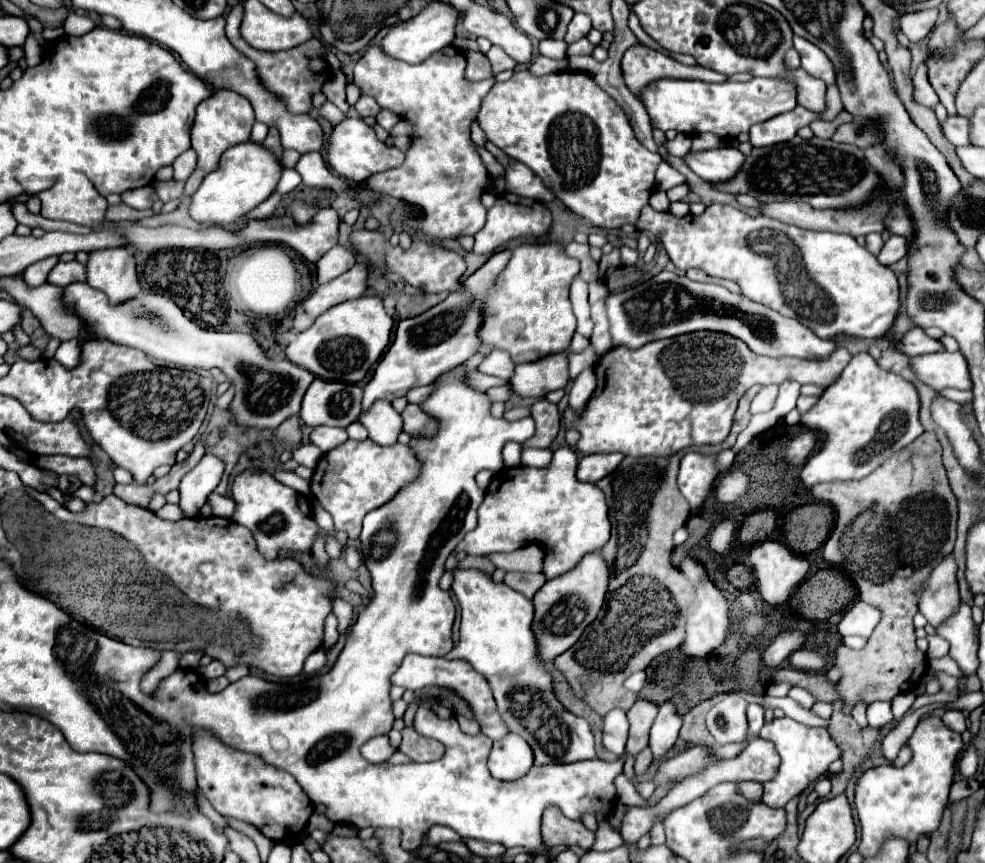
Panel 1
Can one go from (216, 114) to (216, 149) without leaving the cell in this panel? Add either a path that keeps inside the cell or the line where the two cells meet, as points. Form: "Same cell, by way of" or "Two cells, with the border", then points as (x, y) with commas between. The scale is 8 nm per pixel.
Same cell, by way of (217, 141)

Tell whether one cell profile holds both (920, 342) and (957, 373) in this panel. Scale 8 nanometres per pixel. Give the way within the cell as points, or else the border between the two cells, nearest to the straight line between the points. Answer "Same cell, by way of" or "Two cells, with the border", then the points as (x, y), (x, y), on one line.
Two cells, with the border (911, 359), (915, 356), (922, 356), (923, 354), (932, 354), (946, 351)

